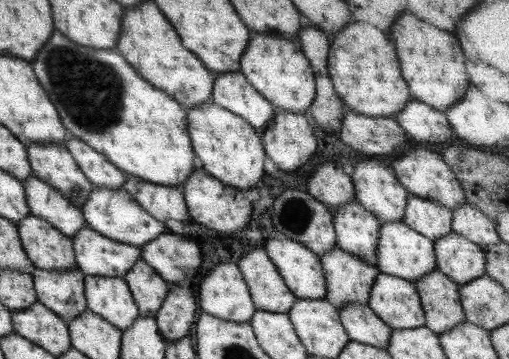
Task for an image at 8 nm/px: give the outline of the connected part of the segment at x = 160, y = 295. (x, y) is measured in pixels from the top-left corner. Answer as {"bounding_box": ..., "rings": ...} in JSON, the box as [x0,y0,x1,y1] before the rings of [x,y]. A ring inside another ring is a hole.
{"bounding_box":[123,258,169,317],"rings":[[[141,258],[135,260],[123,276],[139,311],[139,316],[155,317],[157,309],[165,300],[169,286]]]}

